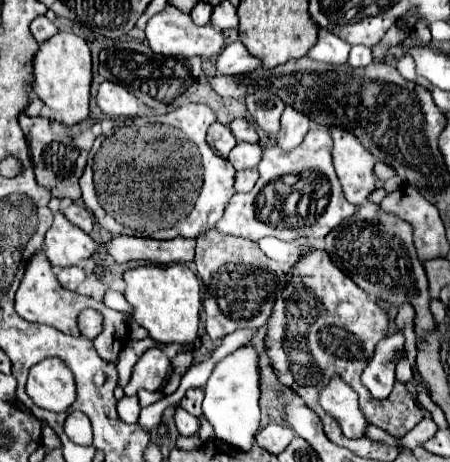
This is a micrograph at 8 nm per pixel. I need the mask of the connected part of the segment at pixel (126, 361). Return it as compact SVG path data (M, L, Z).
M151 337L143 339L143 341L127 341L125 347L119 353L119 361L117 361L117 371L119 371L119 387L125 387L129 377L131 377L131 369L137 363L137 359L145 353L145 349L149 347L161 347L159 343L155 343Z

